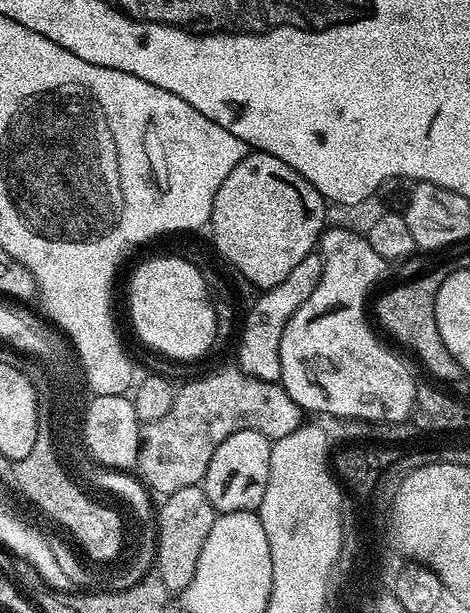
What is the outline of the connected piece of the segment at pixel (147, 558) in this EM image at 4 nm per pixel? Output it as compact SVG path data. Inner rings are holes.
M63 462L61 469L63 476L71 482L72 489L79 492L85 500L90 504L105 506L105 510L111 512L119 523L119 542L118 547L110 551L107 555L94 556L91 549L84 544L79 548L80 560L73 556L67 560L68 566L66 567L68 574L71 577L71 594L79 596L81 592L85 592L89 596L127 596L133 592L134 587L143 580L145 575L151 572L157 556L157 530L155 527L155 520L153 517L153 504L149 502L151 498L148 489L140 484L140 481L134 476L131 477L130 473L105 468L103 465L95 464L88 474L83 472L81 474L71 471L70 465Z

